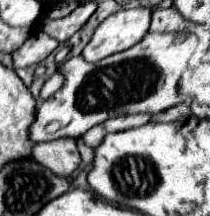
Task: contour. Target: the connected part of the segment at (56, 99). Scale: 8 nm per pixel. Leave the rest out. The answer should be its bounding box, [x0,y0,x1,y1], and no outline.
[30,33,194,143]

